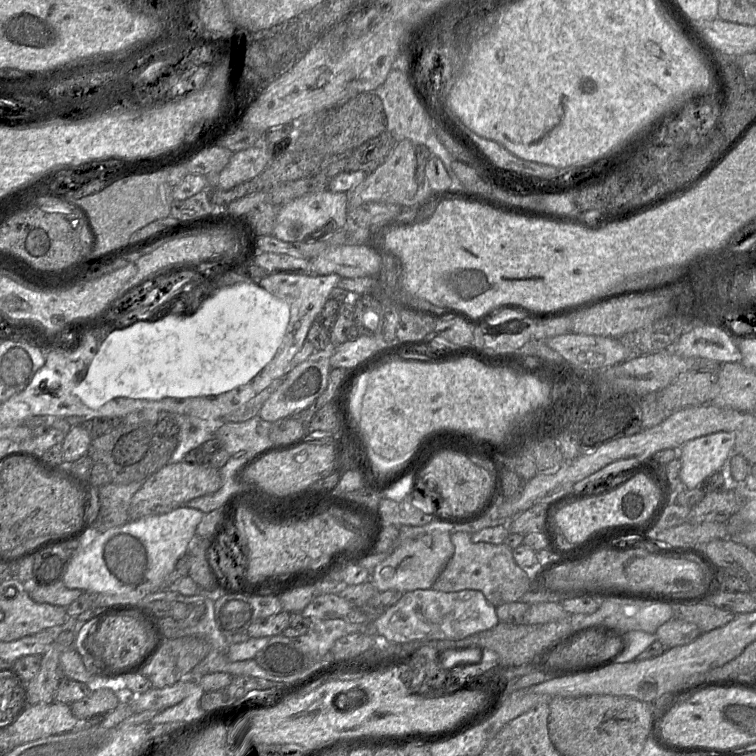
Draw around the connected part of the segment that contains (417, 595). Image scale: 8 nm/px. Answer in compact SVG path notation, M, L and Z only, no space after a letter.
M429 588L405 592L397 603L384 609L371 622L371 631L373 631L381 641L392 641L396 643L406 643L414 640L458 640L474 633L490 629L499 622L496 607L487 601L481 591L464 589L457 592L442 592Z

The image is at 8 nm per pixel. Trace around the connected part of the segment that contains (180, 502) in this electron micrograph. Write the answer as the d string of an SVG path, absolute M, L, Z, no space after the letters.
M185 461L167 464L147 478L133 495L128 508L128 519L138 520L142 517L170 512L185 505L191 499L212 494L220 487L221 476L219 469Z

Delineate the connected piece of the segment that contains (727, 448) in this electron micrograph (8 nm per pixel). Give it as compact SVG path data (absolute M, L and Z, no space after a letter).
M720 431L687 441L681 446L680 479L686 489L694 489L705 478L719 471L730 459L735 435Z

